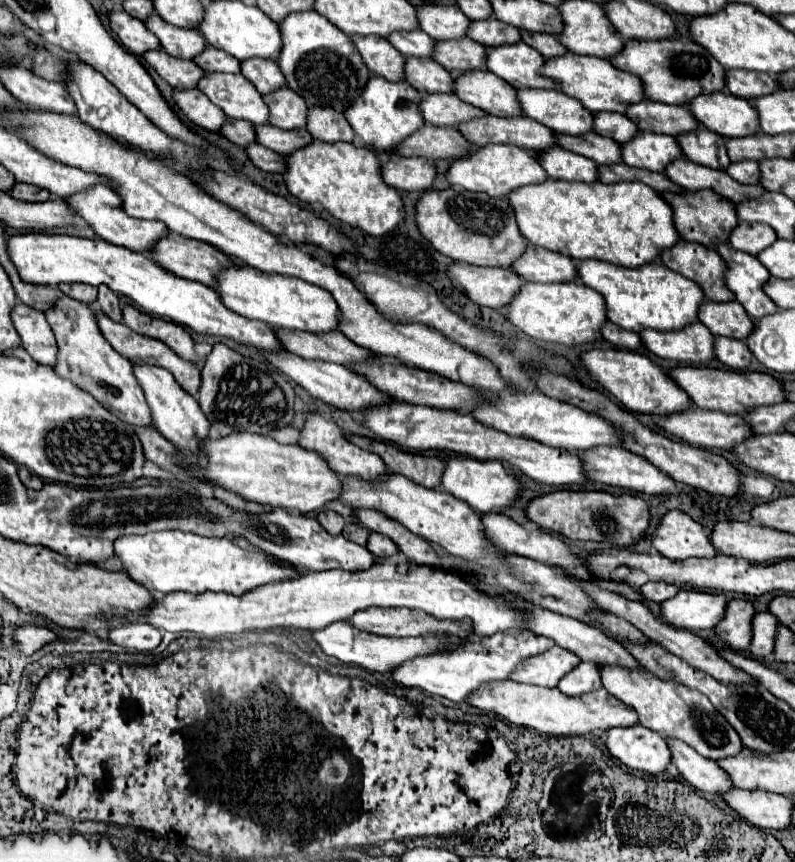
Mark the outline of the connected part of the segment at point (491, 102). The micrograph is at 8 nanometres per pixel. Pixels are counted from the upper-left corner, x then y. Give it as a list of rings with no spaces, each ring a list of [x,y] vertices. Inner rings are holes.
[[[469,70],[453,76],[453,94],[463,102],[477,106],[493,116],[515,116],[521,114],[519,102],[515,96],[515,88],[511,88],[505,80],[497,78],[489,70]]]

